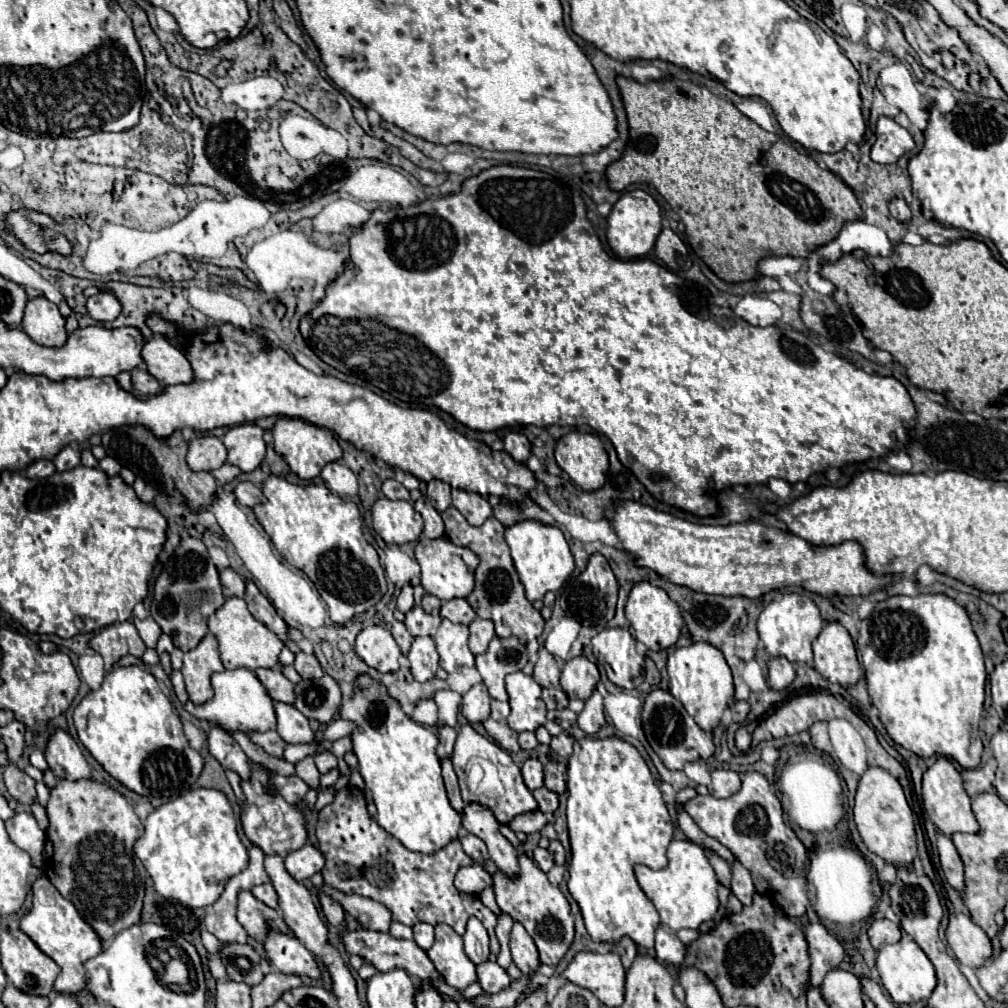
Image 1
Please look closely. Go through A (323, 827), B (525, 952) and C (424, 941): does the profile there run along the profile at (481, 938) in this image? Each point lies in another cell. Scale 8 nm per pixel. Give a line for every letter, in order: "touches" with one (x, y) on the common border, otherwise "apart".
A: touches (483, 927)
B: apart
C: apart

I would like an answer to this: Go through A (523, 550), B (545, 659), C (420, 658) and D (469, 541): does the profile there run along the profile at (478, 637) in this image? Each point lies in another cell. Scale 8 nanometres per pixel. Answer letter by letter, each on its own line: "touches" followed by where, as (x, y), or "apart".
A: apart
B: apart
C: apart
D: touches (491, 621)

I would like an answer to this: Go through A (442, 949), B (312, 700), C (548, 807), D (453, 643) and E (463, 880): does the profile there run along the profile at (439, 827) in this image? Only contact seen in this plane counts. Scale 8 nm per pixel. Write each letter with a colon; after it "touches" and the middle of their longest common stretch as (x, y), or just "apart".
A: apart
B: touches (340, 705)
C: apart
D: apart
E: apart

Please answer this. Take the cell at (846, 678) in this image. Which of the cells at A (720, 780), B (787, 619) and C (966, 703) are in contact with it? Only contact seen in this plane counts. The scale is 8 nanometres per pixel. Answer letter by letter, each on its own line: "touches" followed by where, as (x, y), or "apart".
A: apart
B: touches (814, 641)
C: touches (858, 656)

